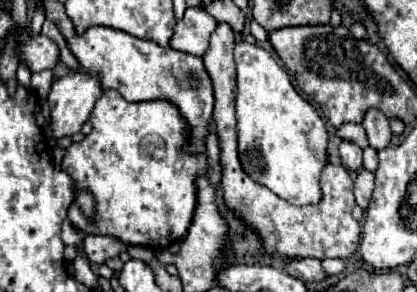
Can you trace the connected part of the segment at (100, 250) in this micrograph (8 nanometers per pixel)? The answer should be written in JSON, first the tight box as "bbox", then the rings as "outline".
{"bbox":[83,236,125,264],"outline":[[[87,236],[83,240],[83,248],[85,254],[89,258],[89,262],[93,264],[105,264],[109,258],[119,256],[119,252],[125,248],[123,242],[115,240],[115,238],[103,238],[103,236]]]}

